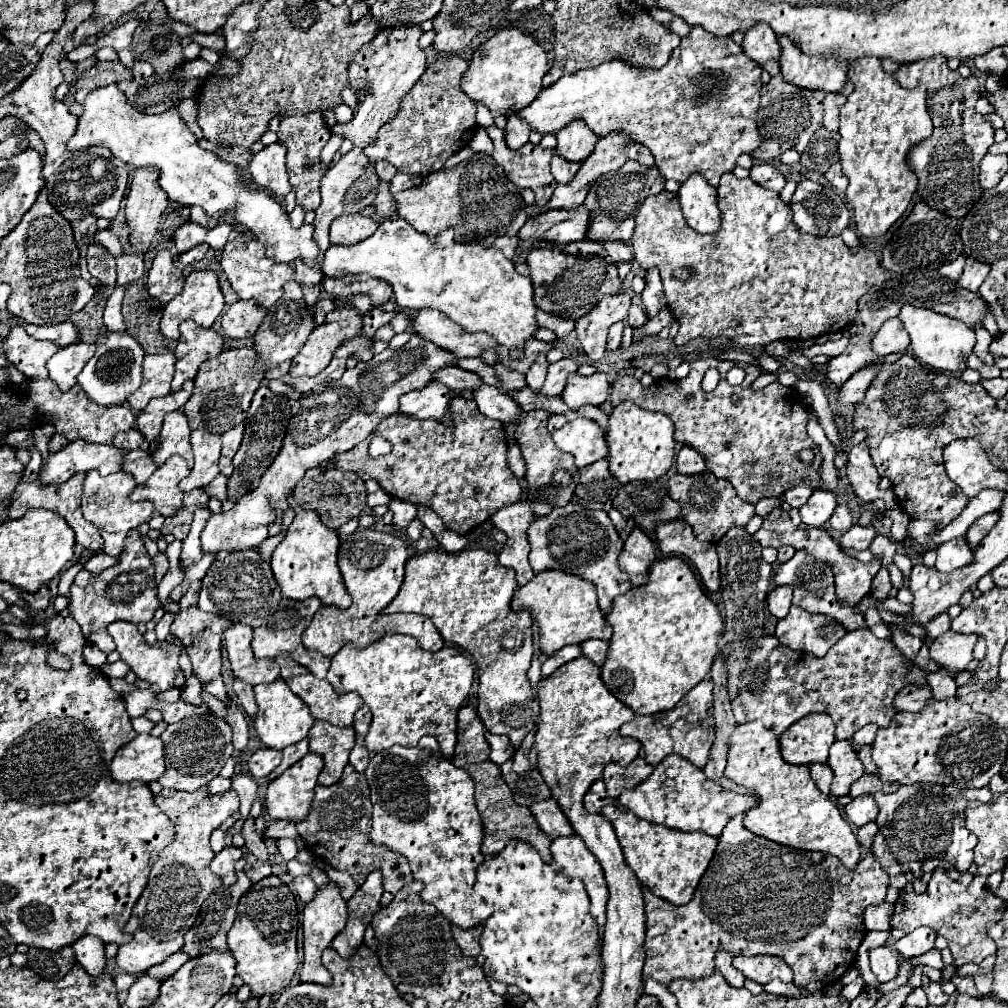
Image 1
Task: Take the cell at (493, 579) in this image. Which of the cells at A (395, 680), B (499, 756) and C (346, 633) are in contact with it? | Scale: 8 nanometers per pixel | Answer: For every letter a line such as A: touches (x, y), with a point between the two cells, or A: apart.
A: touches (465, 654)
B: touches (507, 738)
C: touches (412, 613)

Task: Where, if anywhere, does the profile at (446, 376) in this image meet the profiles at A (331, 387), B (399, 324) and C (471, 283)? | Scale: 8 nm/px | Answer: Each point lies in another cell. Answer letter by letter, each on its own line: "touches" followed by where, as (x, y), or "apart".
A: touches (440, 368)
B: apart
C: apart

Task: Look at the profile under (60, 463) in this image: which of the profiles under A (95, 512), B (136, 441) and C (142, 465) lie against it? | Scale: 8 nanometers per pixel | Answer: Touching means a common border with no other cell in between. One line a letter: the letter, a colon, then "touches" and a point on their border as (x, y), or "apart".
A: touches (102, 474)
B: touches (117, 447)
C: touches (121, 460)

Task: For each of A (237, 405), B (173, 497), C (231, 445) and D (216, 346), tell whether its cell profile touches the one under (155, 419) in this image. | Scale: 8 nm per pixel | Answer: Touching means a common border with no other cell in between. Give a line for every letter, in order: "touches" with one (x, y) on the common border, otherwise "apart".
A: touches (190, 396)
B: apart
C: apart
D: touches (181, 386)

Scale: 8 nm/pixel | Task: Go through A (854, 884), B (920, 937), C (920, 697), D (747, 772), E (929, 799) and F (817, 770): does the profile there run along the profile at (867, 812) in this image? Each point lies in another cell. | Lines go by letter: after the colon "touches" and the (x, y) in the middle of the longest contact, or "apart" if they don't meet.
A: apart
B: apart
C: apart
D: touches (848, 821)
E: touches (877, 807)
F: apart

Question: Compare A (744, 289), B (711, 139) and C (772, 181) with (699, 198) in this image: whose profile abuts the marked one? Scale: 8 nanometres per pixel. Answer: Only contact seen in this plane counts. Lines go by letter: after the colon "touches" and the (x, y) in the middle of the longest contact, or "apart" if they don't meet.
A: touches (719, 210)
B: touches (703, 178)
C: apart

